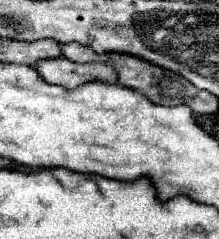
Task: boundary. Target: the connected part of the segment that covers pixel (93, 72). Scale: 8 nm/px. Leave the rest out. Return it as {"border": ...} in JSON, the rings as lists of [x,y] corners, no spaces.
{"border":[[[55,57],[55,59],[43,59],[39,61],[39,65],[35,67],[39,71],[39,75],[47,81],[47,83],[55,83],[55,85],[63,85],[67,89],[75,89],[87,81],[99,79],[99,81],[111,81],[115,83],[115,71],[109,65],[103,63],[73,63],[65,57]]]}

